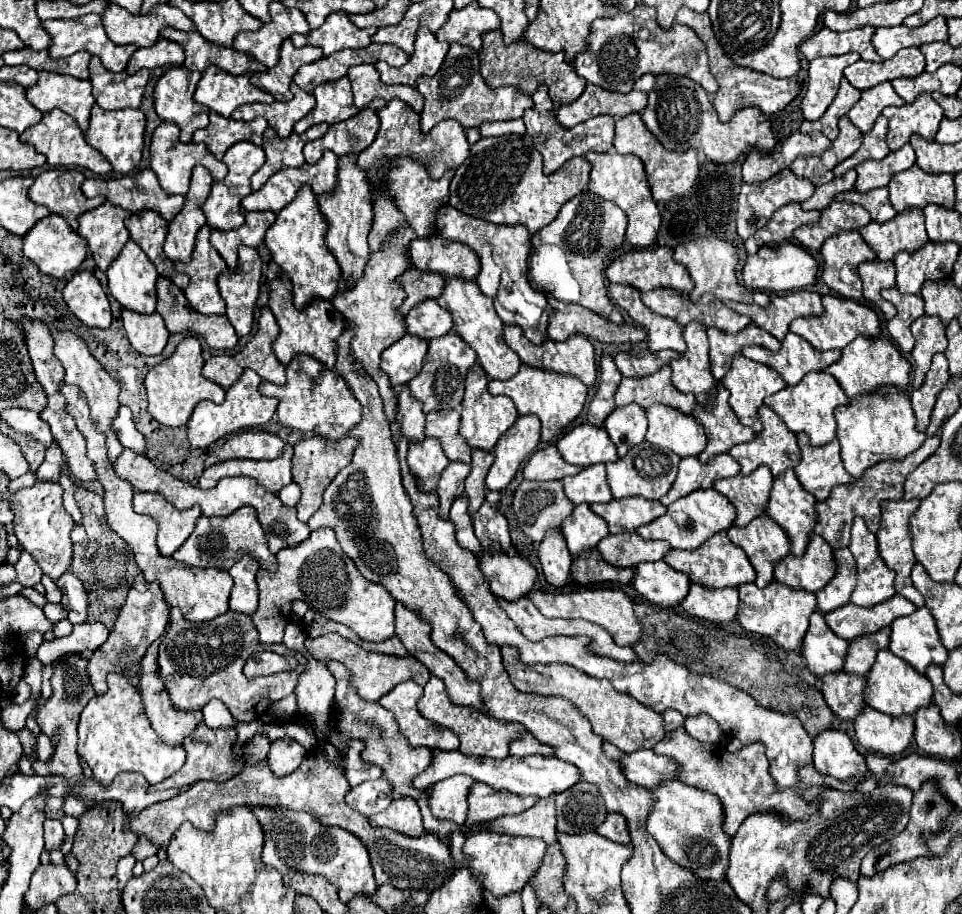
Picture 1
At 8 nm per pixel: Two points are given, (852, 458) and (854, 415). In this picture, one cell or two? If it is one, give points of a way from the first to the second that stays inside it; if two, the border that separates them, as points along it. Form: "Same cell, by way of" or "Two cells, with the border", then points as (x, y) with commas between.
Same cell, by way of (859, 435)

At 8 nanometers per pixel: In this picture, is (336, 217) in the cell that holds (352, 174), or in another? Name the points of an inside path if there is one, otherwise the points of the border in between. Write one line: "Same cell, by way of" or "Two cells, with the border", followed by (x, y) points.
Same cell, by way of (355, 193)

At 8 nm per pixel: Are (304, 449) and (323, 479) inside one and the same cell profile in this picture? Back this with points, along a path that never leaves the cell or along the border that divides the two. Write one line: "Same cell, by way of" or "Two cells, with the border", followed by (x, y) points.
Same cell, by way of (314, 446), (317, 455)

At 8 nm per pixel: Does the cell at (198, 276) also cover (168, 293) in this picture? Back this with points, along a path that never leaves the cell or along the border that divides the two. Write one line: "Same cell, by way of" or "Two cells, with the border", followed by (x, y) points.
Two cells, with the border (184, 289), (184, 293), (187, 297), (187, 300), (189, 300), (191, 306), (195, 310), (197, 310), (197, 312), (206, 315), (224, 315)

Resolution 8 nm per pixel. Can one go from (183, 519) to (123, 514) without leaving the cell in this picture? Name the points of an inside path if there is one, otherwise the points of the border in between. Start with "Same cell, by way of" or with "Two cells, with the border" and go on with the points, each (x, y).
Two cells, with the border (134, 491), (132, 505), (135, 512), (150, 516), (157, 522), (158, 534), (156, 543), (159, 552), (163, 556), (172, 557)

